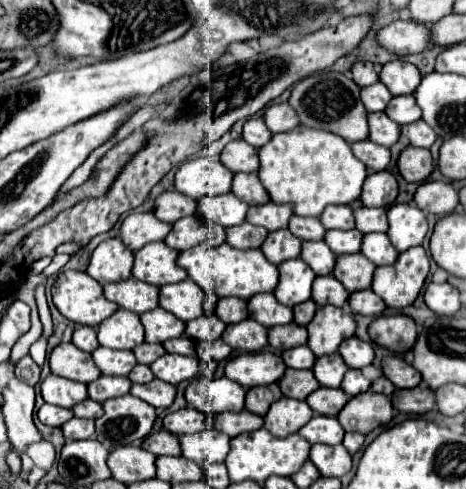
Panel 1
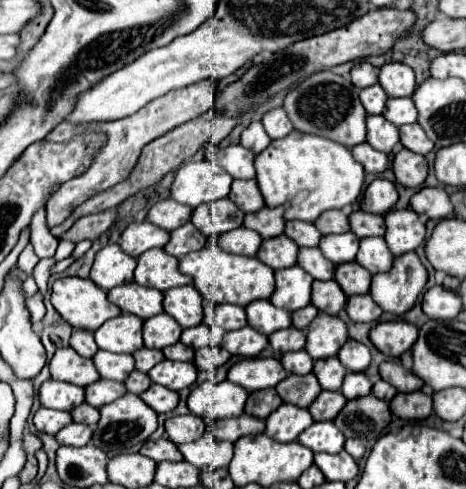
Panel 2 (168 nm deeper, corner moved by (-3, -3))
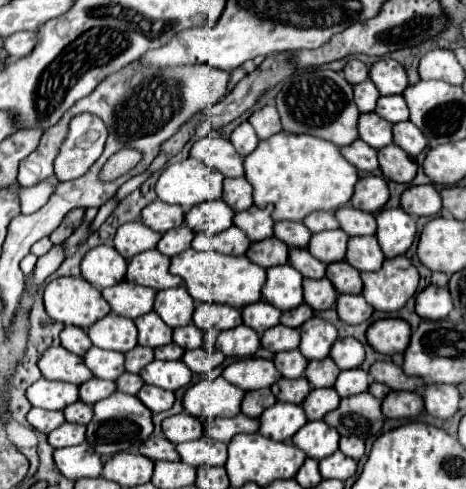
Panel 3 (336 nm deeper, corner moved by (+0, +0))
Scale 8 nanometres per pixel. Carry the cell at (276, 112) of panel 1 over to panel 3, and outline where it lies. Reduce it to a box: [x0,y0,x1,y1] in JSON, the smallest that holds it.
[248,106,282,138]

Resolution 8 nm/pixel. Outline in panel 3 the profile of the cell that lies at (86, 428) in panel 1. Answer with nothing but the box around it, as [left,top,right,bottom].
[48,422,86,448]

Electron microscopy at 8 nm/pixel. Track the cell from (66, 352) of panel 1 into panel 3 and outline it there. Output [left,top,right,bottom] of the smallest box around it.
[38,346,94,386]

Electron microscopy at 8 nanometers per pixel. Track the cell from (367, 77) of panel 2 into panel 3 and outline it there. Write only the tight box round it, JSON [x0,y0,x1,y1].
[344,60,368,84]

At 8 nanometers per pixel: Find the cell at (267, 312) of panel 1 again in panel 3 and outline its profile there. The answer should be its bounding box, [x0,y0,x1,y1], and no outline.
[242,298,282,334]

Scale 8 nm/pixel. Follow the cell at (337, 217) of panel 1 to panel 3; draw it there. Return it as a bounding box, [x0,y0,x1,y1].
[304,210,338,234]

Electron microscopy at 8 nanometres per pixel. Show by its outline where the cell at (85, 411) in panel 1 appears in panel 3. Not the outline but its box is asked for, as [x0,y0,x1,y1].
[64,400,94,424]

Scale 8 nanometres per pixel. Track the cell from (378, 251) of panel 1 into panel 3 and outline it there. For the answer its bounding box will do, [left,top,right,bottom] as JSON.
[346,236,384,272]

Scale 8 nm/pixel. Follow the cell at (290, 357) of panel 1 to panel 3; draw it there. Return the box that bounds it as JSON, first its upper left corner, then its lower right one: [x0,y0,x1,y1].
[274,350,308,378]

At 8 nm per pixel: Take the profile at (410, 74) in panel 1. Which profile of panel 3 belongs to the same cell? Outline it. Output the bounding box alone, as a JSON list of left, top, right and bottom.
[370,60,408,96]

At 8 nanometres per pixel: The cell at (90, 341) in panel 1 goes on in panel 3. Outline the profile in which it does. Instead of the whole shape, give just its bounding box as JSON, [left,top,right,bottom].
[60,326,92,356]

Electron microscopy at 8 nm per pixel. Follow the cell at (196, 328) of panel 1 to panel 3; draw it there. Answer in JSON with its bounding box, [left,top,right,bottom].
[174,324,204,350]

